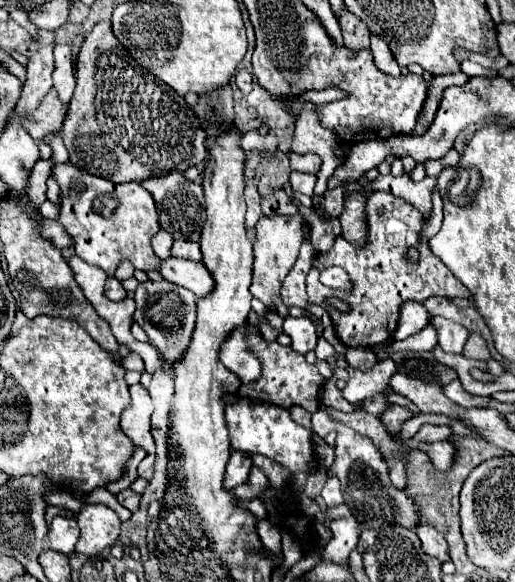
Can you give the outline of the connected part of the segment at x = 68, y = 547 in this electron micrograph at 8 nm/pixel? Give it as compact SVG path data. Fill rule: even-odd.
M56 515L52 519L52 531L48 535L48 547L50 549L56 549L56 551L68 555L74 551L78 537L80 537L80 527L78 527L74 517Z

